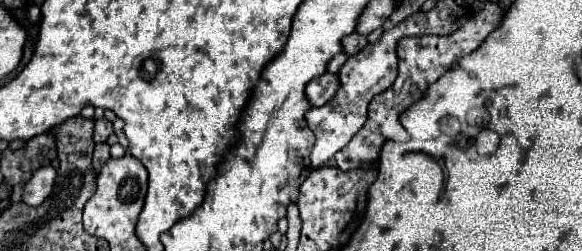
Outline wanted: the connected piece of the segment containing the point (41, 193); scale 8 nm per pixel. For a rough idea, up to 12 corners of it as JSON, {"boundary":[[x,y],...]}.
{"boundary":[[53,166],[39,168],[23,188],[27,206],[41,206],[55,182]]}

